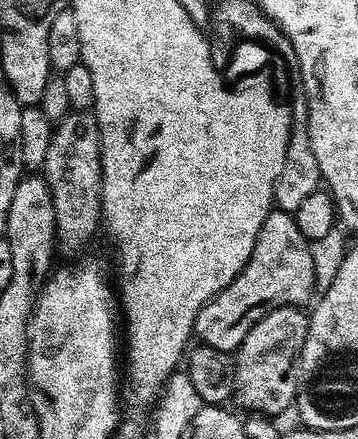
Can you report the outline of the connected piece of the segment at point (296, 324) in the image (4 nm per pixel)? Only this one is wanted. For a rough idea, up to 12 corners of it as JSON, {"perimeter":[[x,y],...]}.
{"perimeter":[[270,310],[239,345],[236,403],[276,416],[296,405],[311,327]]}

